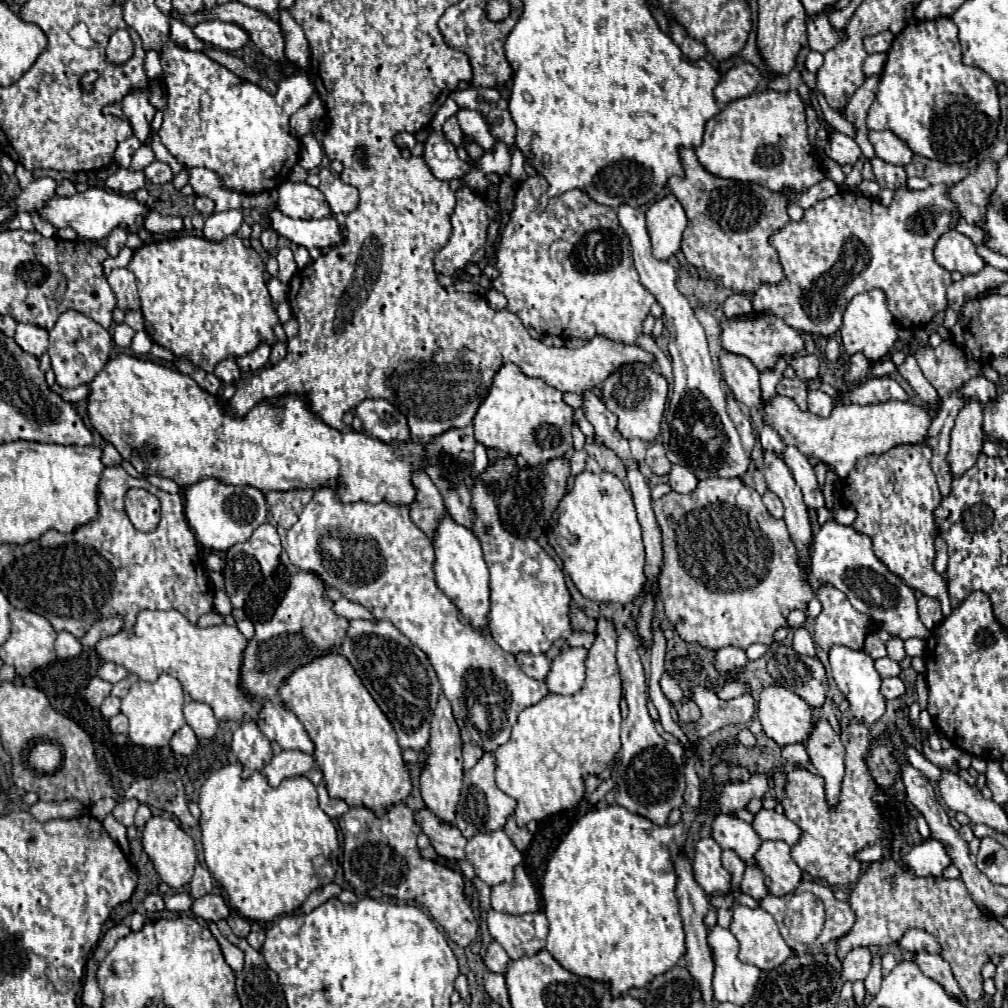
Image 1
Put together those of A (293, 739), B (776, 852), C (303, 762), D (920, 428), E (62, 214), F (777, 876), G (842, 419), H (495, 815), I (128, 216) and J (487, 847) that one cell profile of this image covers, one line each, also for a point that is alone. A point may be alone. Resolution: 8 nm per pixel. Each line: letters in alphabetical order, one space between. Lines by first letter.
A
B F
C
D G
E I
H
J

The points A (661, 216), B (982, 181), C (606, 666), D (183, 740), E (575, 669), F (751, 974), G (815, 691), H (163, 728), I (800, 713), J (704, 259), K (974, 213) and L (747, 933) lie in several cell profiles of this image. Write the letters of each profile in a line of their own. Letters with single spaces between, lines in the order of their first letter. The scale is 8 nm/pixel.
A
B K
C
D
E
F
G
H
I
J
L

